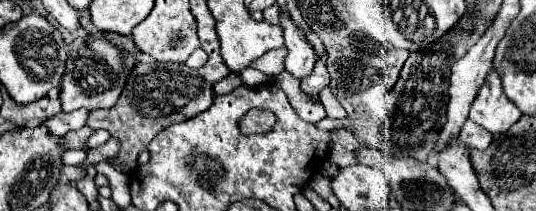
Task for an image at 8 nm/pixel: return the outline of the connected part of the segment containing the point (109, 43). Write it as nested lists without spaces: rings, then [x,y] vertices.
[[[92,32],[88,36],[76,38],[68,48],[66,72],[60,82],[60,102],[64,112],[72,112],[78,108],[98,110],[98,108],[112,108],[122,90],[124,82],[128,80],[136,60],[136,46],[132,38],[110,34],[110,32]]]

